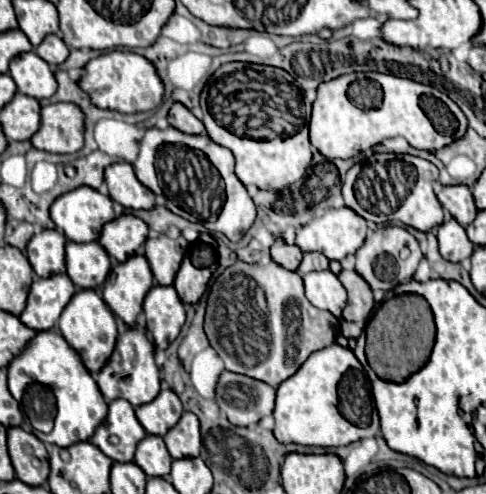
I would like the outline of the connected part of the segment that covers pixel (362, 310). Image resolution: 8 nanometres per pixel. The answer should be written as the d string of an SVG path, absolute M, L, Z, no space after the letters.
M342 270L338 278L348 292L348 302L342 310L342 318L348 322L356 322L358 326L364 326L374 308L374 296L368 282L356 270Z

